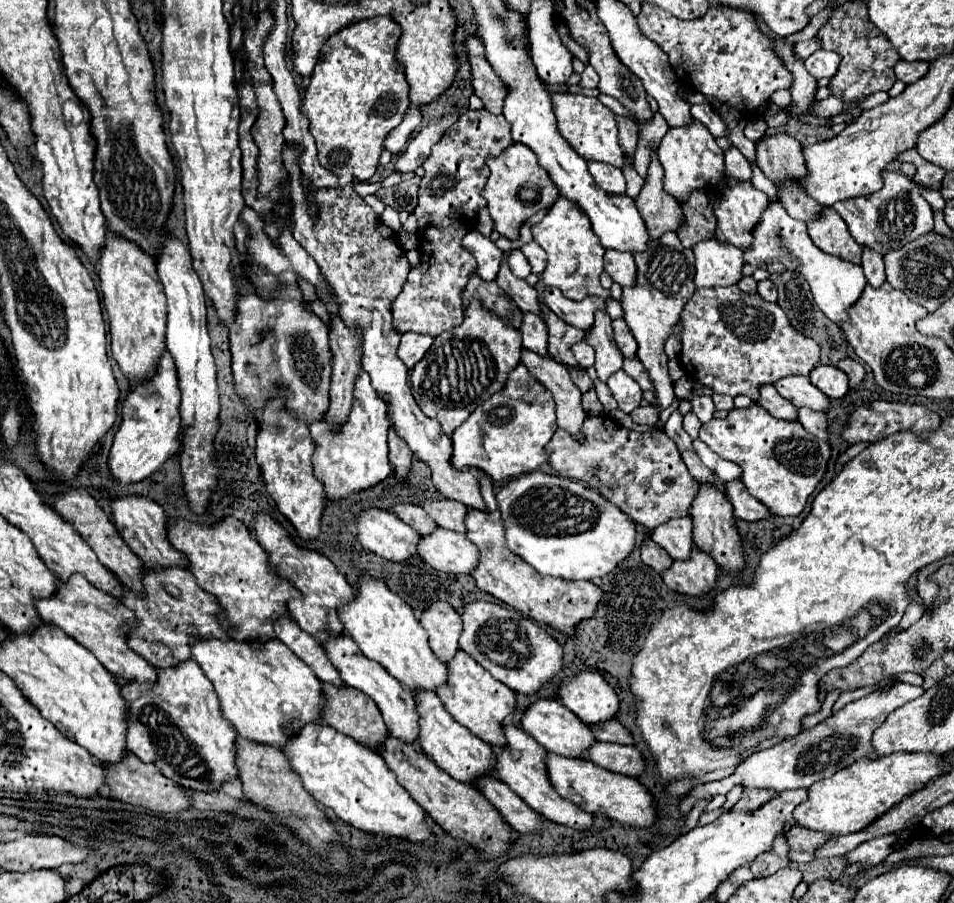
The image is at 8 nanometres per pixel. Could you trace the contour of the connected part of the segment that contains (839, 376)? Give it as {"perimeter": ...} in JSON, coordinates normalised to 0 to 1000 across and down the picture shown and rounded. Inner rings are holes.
{"perimeter":[[[856,404],[850,415],[848,415],[850,424],[861,431],[869,442],[882,442],[888,437],[890,433],[890,417],[877,409],[877,406],[869,406],[869,404]]]}

